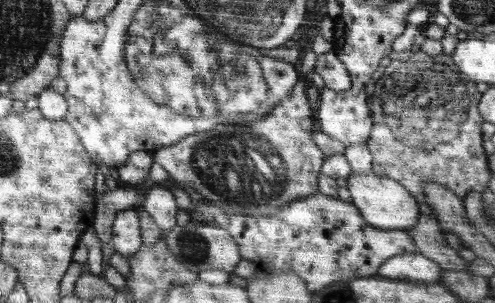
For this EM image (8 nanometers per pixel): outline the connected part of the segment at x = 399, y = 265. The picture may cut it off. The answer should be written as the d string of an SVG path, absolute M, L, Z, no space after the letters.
M420 252L394 256L385 260L378 275L395 280L411 280L417 284L441 282L441 268L436 261L423 256Z

